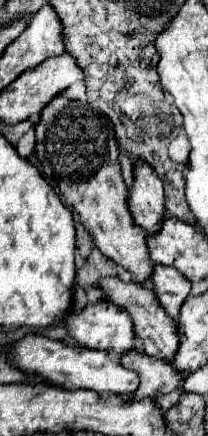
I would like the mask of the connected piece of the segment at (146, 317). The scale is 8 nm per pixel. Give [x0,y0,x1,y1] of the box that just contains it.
[99,277,179,363]

